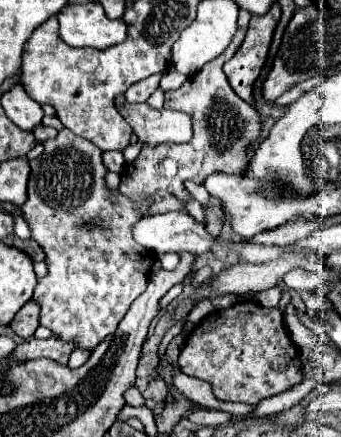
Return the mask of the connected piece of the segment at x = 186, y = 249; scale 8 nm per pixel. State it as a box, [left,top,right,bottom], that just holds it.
[132,211,220,257]

